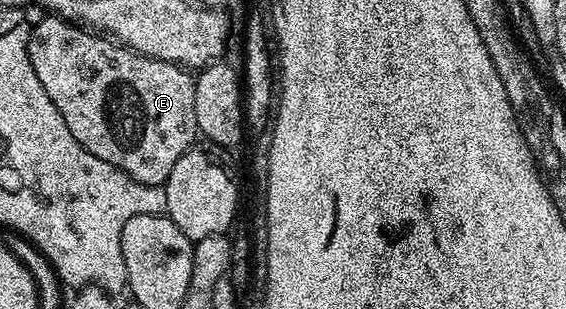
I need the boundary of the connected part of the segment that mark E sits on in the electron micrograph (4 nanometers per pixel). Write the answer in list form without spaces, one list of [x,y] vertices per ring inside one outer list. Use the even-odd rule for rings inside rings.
[[[43,16],[35,27],[30,27],[27,51],[33,72],[37,72],[37,80],[41,80],[41,88],[45,88],[49,100],[57,104],[57,112],[61,112],[71,135],[93,152],[93,156],[113,164],[135,182],[163,186],[169,172],[173,172],[173,164],[196,145],[195,78],[187,75],[190,73],[184,67],[146,58],[98,32],[54,16]]]

